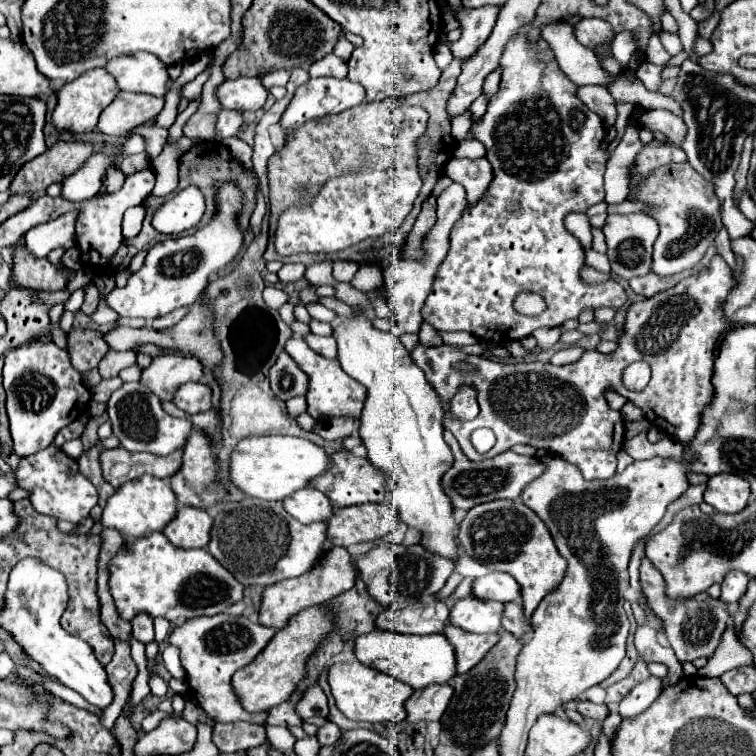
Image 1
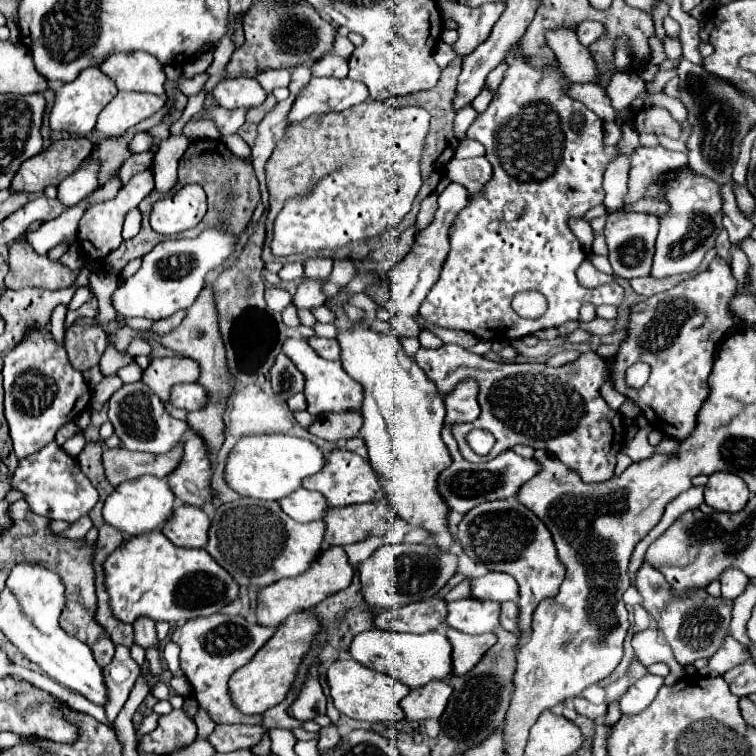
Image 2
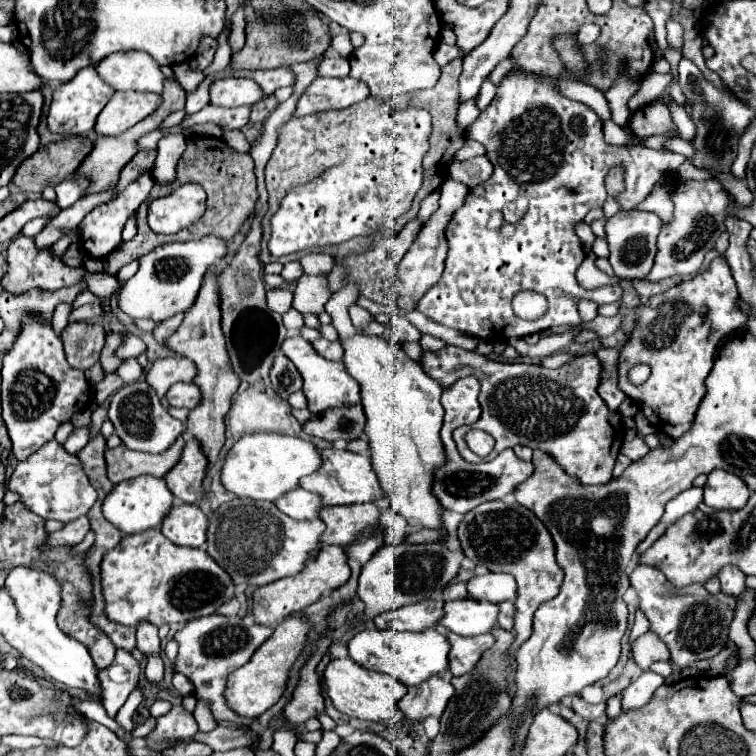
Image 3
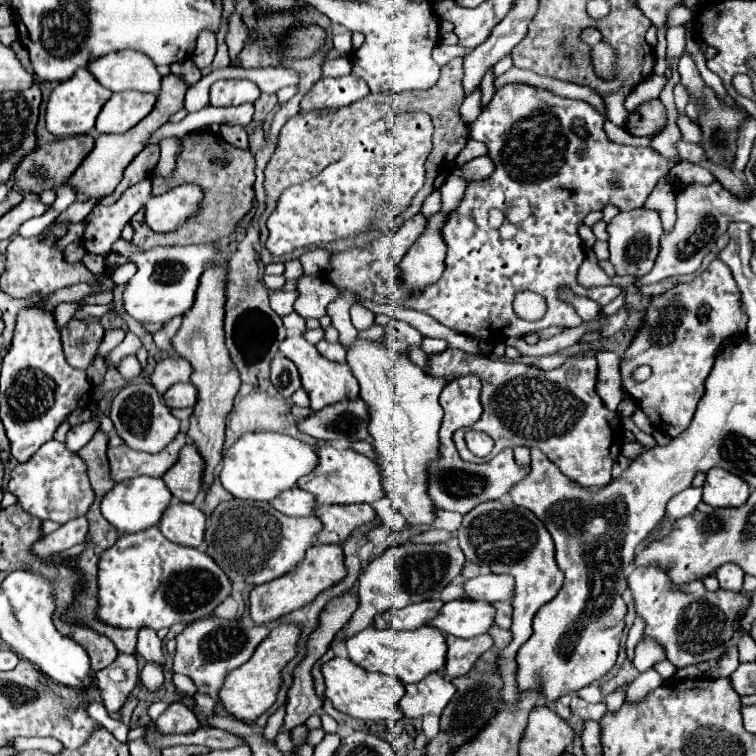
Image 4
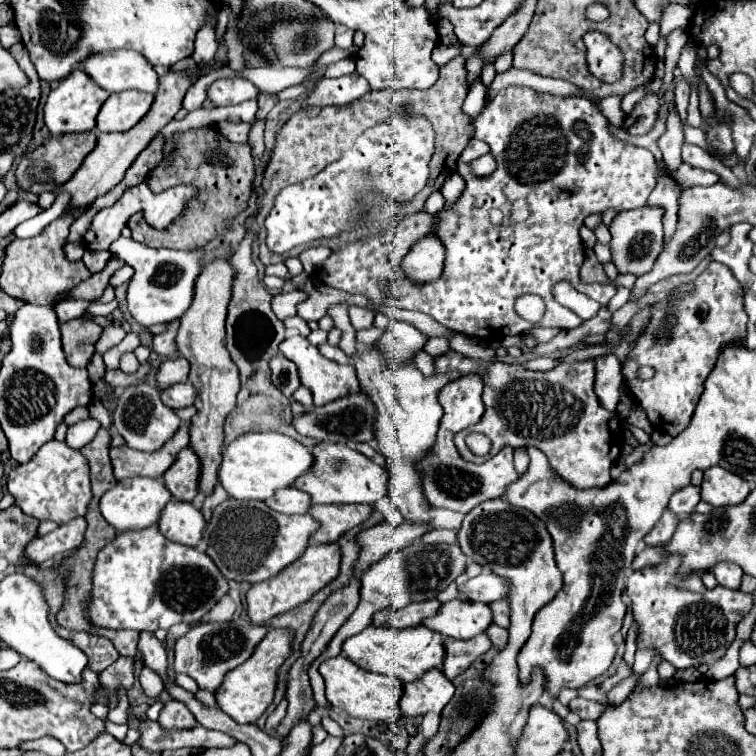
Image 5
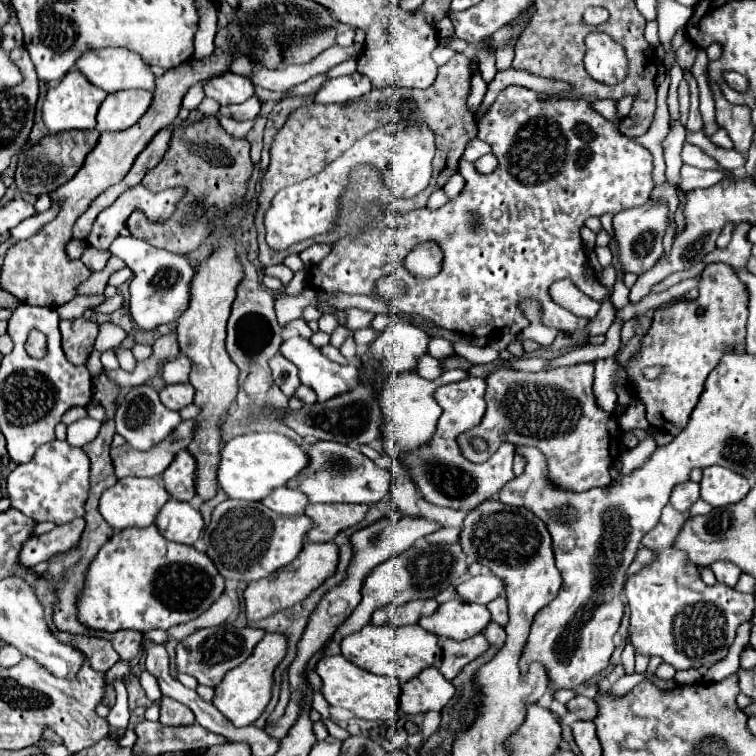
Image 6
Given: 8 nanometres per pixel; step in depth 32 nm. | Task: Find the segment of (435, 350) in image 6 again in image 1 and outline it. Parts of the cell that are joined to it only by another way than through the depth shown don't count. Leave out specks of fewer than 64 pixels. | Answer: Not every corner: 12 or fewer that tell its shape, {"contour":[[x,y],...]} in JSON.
{"contour":[[422,322],[418,338],[424,346],[440,346],[442,338],[426,322]]}

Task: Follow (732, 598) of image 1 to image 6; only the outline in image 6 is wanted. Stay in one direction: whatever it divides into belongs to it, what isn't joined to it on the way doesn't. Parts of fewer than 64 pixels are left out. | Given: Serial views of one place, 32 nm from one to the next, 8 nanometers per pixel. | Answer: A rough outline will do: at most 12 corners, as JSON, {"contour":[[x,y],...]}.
{"contour":[[726,560],[712,564],[716,580],[734,586],[742,574],[736,564]]}

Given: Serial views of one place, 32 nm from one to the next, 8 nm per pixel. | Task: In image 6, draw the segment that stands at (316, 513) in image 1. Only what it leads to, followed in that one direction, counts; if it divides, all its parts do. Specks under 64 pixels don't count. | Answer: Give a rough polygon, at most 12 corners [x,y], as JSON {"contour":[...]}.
{"contour":[[284,486],[262,500],[278,514],[304,514],[308,500]]}

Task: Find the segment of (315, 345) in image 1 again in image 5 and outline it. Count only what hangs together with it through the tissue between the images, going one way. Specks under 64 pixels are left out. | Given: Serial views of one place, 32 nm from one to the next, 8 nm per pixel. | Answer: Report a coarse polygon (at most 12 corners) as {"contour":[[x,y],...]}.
{"contour":[[318,346],[328,360],[338,364],[350,362],[338,346]]}

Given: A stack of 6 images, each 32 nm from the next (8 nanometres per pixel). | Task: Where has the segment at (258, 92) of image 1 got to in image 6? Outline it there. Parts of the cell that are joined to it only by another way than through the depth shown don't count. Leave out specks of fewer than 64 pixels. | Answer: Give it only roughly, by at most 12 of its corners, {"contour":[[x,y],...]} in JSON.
{"contour":[[234,72],[214,76],[204,94],[220,106],[240,104],[254,86]]}

